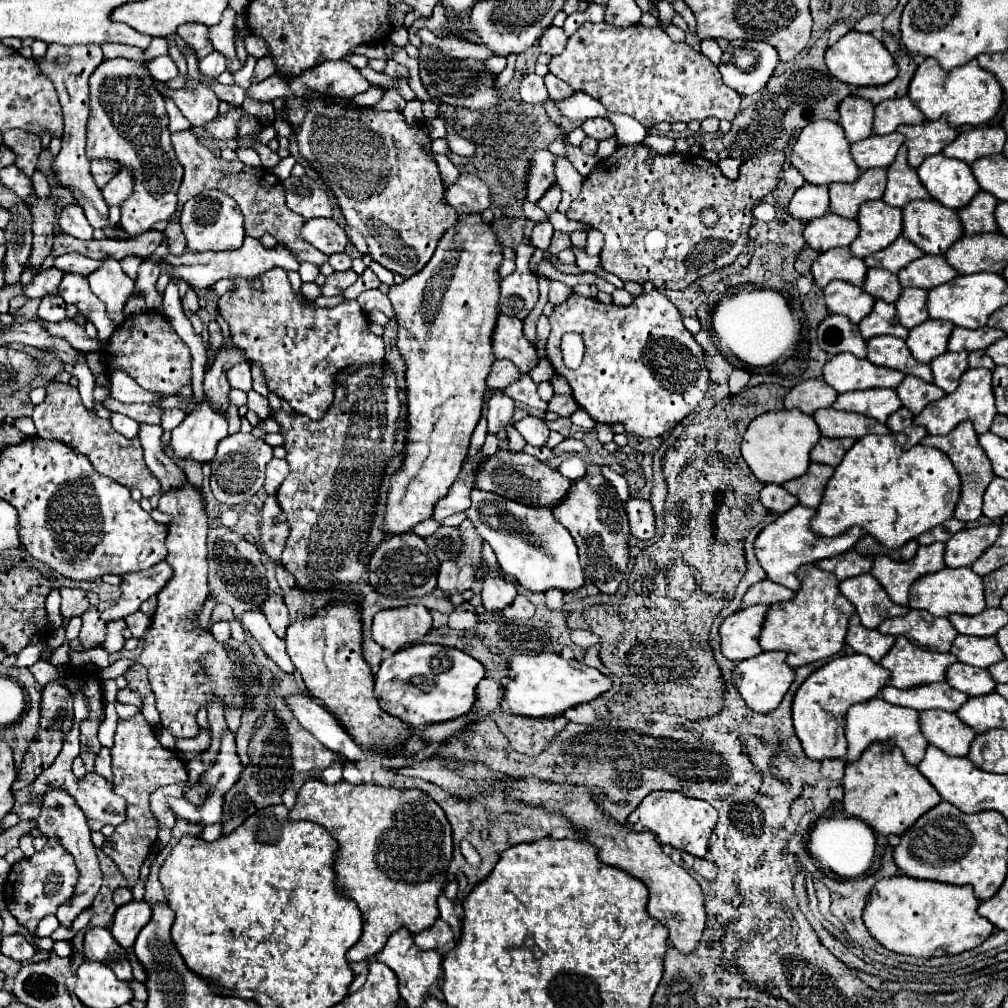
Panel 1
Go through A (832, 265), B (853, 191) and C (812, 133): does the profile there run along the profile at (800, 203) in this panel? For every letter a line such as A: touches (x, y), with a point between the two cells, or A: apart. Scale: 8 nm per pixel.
A: apart
B: touches (829, 197)
C: touches (816, 184)

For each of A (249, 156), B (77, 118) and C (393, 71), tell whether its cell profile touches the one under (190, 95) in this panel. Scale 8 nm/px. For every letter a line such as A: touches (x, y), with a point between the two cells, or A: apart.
A: apart
B: apart
C: apart

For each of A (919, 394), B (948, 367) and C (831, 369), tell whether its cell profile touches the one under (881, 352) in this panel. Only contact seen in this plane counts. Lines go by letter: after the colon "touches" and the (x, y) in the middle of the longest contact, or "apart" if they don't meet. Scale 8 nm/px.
A: touches (920, 378)
B: touches (932, 372)
C: touches (885, 366)

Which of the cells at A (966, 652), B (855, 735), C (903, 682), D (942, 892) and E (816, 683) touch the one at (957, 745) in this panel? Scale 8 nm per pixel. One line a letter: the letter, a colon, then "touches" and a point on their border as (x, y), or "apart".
A: apart
B: touches (922, 730)
C: apart
D: apart
E: apart

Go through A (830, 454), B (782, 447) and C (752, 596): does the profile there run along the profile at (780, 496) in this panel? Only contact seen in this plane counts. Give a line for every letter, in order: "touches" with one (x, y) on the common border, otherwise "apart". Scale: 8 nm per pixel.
A: apart
B: touches (774, 483)
C: apart

